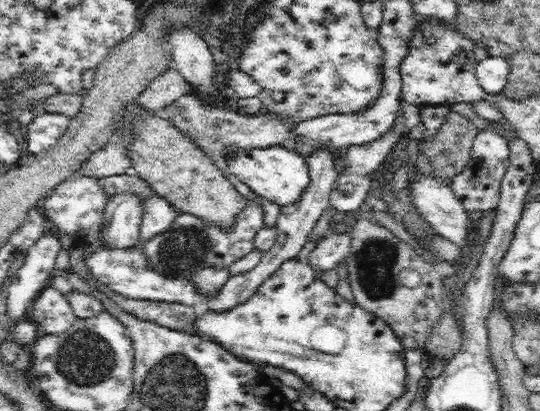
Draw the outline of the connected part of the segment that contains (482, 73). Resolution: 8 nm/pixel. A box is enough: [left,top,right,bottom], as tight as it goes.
[476,56,509,93]

